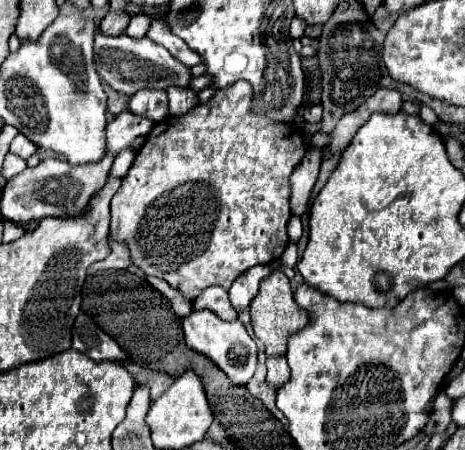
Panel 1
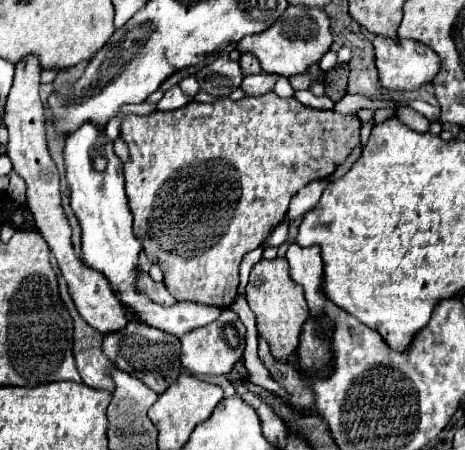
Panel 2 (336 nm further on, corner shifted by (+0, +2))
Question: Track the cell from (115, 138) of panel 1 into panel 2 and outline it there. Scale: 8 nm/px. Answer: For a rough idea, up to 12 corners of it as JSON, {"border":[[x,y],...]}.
{"border":[[177,86],[157,102],[159,112],[171,112],[189,102]]}

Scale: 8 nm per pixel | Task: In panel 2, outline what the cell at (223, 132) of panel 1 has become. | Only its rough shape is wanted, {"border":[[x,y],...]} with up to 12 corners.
{"border":[[275,92],[129,114],[133,232],[175,300],[241,258],[359,144]]}

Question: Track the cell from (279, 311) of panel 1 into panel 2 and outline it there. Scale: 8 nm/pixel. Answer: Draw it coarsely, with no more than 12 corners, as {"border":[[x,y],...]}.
{"border":[[263,258],[245,288],[275,360],[297,352],[307,320],[287,260]]}

